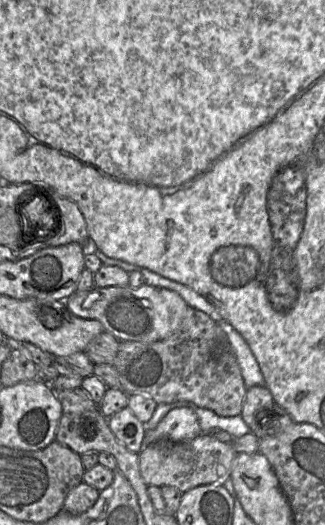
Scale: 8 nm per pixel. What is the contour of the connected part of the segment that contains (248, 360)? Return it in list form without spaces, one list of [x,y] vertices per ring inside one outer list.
[[[221,320],[218,324],[228,338],[230,348],[240,367],[245,386],[250,388],[256,385],[265,385],[259,364],[241,334],[225,320]]]

